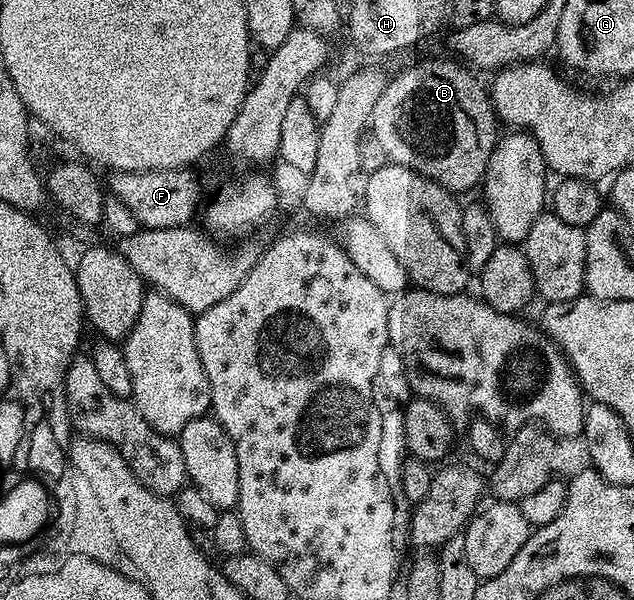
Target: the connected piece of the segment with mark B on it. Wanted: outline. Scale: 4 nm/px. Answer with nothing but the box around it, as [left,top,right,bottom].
[369,60,500,194]

